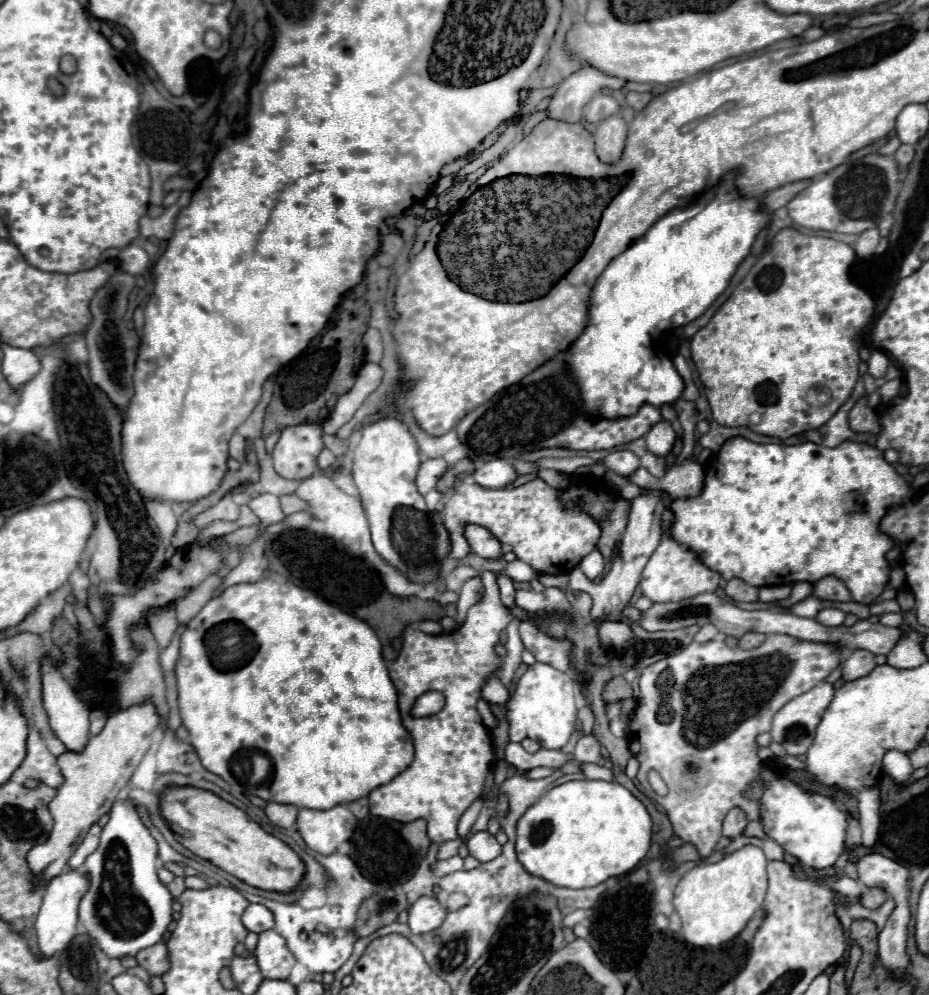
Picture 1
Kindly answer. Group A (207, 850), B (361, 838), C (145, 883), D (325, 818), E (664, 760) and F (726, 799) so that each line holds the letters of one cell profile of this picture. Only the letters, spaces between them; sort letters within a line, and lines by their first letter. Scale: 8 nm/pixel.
A
B
C
D
E F

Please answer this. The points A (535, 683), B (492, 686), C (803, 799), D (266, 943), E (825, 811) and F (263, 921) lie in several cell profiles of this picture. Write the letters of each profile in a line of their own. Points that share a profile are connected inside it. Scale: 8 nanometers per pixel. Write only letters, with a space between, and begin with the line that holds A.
A
B
C E
D
F

